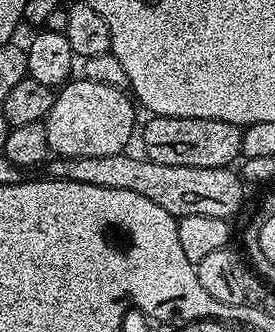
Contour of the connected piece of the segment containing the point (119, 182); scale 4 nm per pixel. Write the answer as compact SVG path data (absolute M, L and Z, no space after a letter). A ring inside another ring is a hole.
M104 154L104 158L54 158L49 161L49 175L55 180L84 182L88 186L104 186L108 190L132 190L144 194L156 206L164 206L176 218L188 214L212 214L212 218L234 218L242 208L244 181L233 167L193 168L164 166L141 155Z

